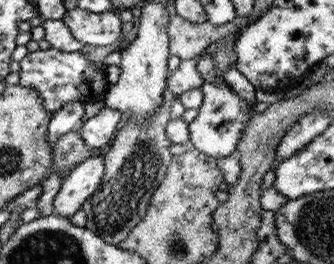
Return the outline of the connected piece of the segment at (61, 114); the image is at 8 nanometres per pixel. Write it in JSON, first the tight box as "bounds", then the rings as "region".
{"bounds":[45,97,85,145],"region":[[[80,97],[80,99],[71,101],[51,114],[51,120],[47,123],[47,133],[45,133],[45,139],[49,144],[54,145],[56,139],[61,135],[79,128],[82,124],[81,117],[84,105],[85,101]]]}

